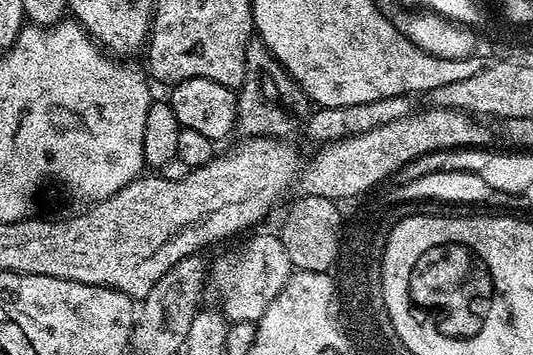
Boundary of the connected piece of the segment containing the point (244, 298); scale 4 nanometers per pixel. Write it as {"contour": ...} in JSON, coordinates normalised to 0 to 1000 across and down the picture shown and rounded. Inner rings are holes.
{"contour":[[[471,662],[462,690],[448,710],[432,710],[409,735],[400,735],[390,777],[402,789],[402,811],[417,842],[413,876],[432,907],[443,901],[475,901],[492,893],[495,873],[533,817],[548,775],[548,746],[540,727],[540,704],[533,704],[527,662],[477,665]]]}

